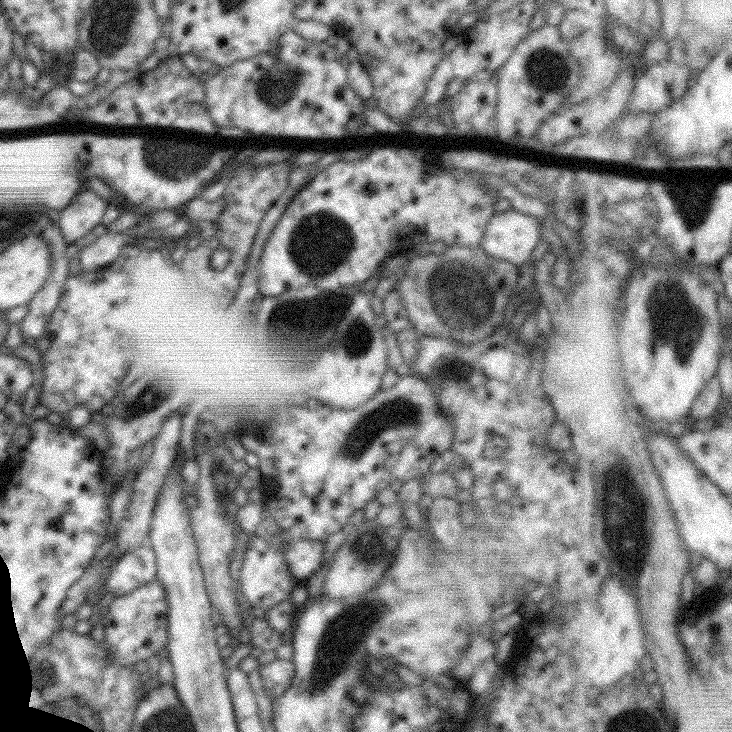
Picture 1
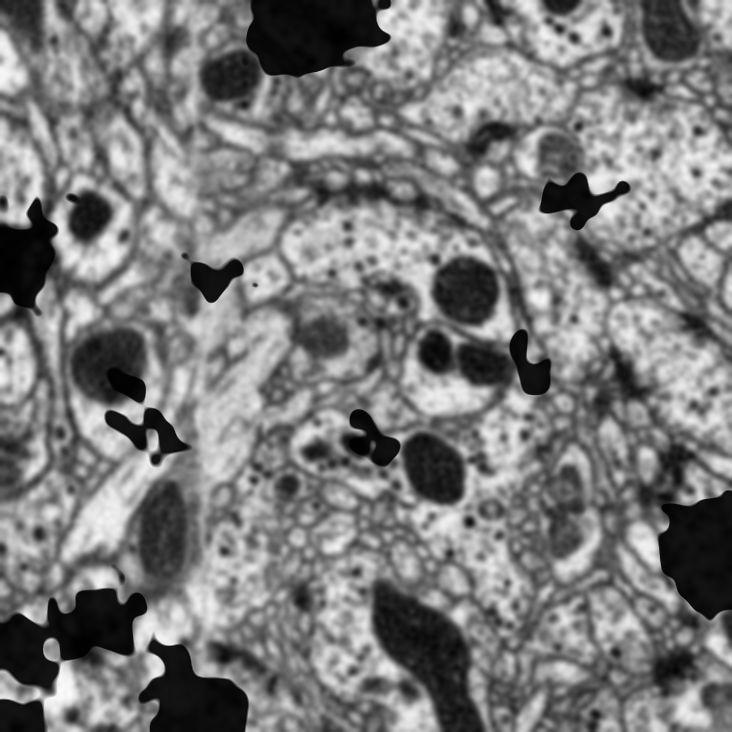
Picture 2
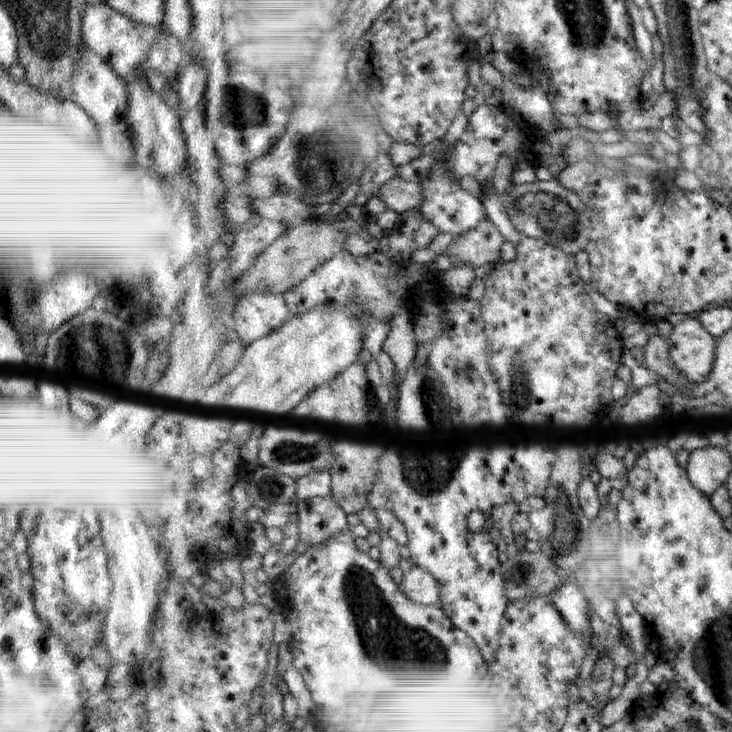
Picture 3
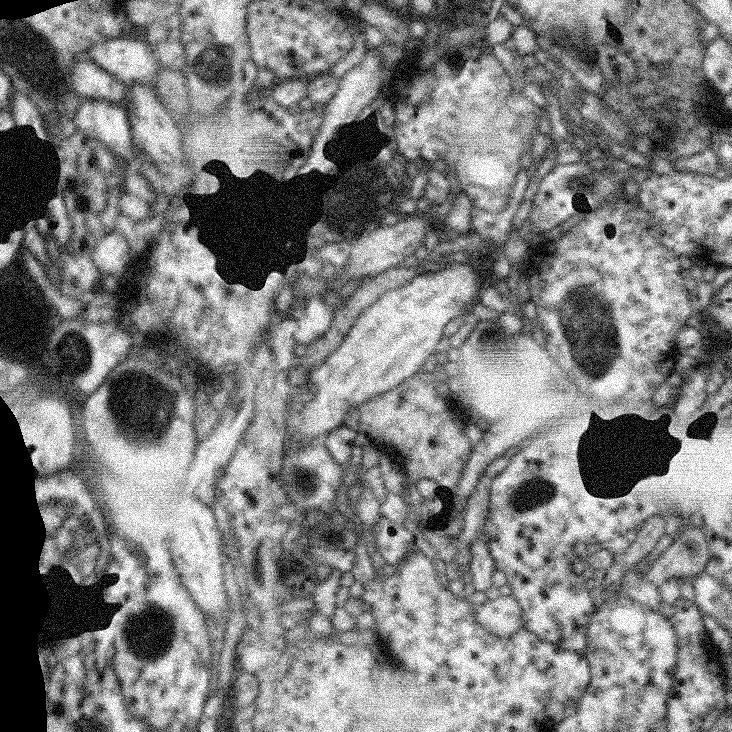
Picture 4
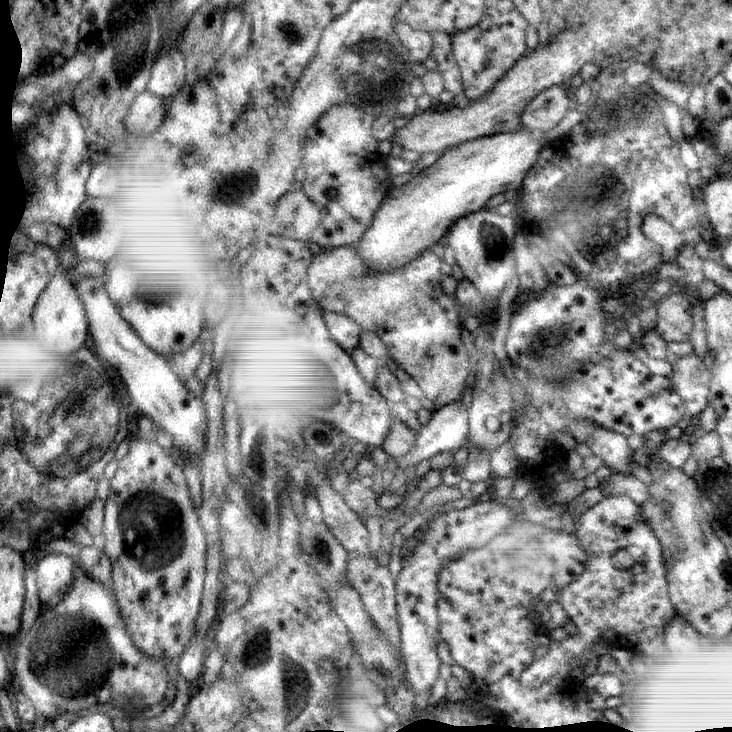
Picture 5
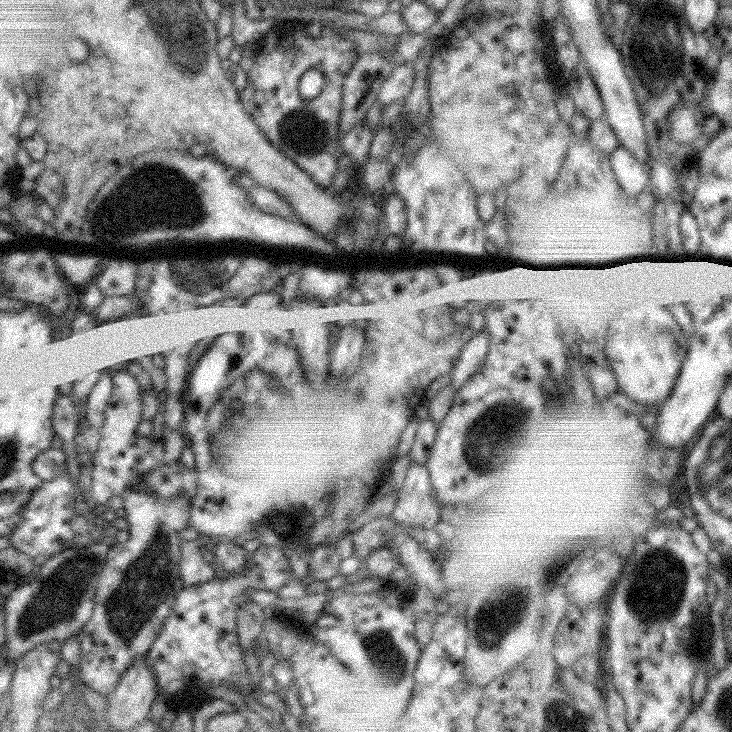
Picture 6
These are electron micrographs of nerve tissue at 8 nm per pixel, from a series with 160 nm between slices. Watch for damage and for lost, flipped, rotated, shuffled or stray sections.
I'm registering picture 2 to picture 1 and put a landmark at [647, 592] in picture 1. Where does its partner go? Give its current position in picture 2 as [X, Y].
[138, 639]

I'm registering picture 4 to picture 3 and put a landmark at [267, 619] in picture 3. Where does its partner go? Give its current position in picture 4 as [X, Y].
[362, 663]

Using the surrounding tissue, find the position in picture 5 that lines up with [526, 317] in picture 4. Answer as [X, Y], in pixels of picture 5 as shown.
[527, 216]

